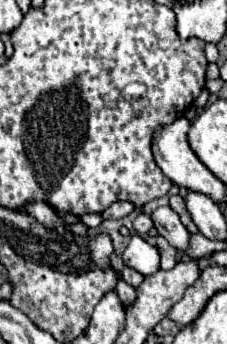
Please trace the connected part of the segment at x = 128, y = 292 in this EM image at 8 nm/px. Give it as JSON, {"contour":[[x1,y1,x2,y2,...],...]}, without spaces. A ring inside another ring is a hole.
{"contour":[[120,278,120,284,118,284,118,290,116,292,118,292,118,296,120,296,120,300,122,300,124,306,132,304,132,300,136,298,136,290,130,284,126,284,122,278]]}

